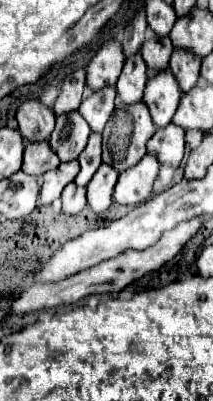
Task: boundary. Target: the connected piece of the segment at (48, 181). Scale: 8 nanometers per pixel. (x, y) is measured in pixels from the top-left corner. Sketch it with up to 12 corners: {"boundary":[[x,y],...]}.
{"boundary":[[78,161],[42,175],[40,197],[48,205],[62,189],[74,181],[80,171]]}

